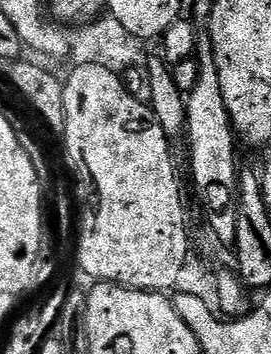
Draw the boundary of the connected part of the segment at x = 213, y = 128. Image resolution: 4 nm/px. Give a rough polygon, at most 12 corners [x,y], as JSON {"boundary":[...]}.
{"boundary":[[197,41],[186,139],[205,217],[238,237],[237,135],[213,41]]}

